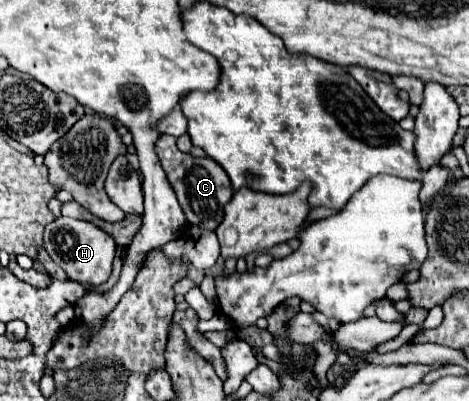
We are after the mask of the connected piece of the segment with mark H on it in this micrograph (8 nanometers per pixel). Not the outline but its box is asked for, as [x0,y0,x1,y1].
[43,216,117,286]

